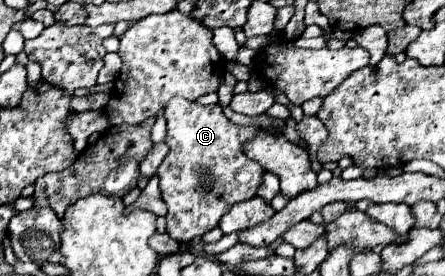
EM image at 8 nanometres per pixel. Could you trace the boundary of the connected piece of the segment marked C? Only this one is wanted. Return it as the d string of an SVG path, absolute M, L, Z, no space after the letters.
M173 98L165 106L165 120L167 120L165 144L169 146L169 154L165 156L165 160L157 168L157 176L161 180L159 186L161 186L163 200L169 208L169 212L165 216L167 218L167 232L177 242L189 242L195 236L203 236L205 232L217 228L221 216L225 212L229 212L229 208L233 204L251 200L257 194L257 188L261 186L261 180L263 180L263 168L255 160L247 158L247 154L243 152L243 146L253 136L257 136L257 132L261 128L255 124L239 126L239 124L231 122L223 114L219 104L203 106L199 102L189 102L185 98Z

